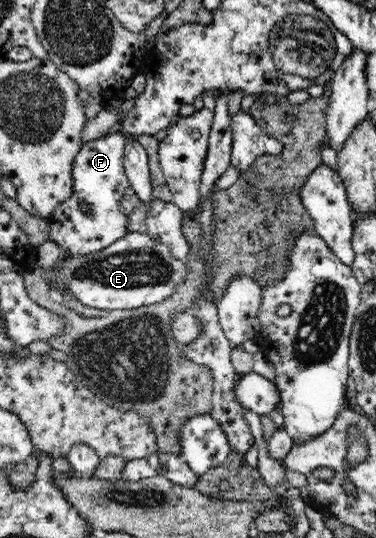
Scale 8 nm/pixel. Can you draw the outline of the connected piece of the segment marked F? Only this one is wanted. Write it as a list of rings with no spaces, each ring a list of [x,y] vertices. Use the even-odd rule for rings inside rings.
[[[117,128],[109,135],[105,135],[102,139],[84,143],[83,148],[75,157],[72,171],[72,179],[74,180],[74,191],[71,197],[67,198],[63,203],[55,207],[55,211],[51,211],[51,215],[45,218],[50,225],[49,240],[55,241],[65,251],[65,257],[57,263],[65,263],[71,257],[83,257],[83,255],[91,253],[99,253],[103,249],[107,249],[113,245],[118,239],[131,232],[127,229],[127,215],[122,212],[120,204],[126,189],[130,187],[127,175],[124,170],[124,148],[125,137],[121,129]],[[86,201],[90,205],[92,212],[85,214],[79,208],[79,202]]]

